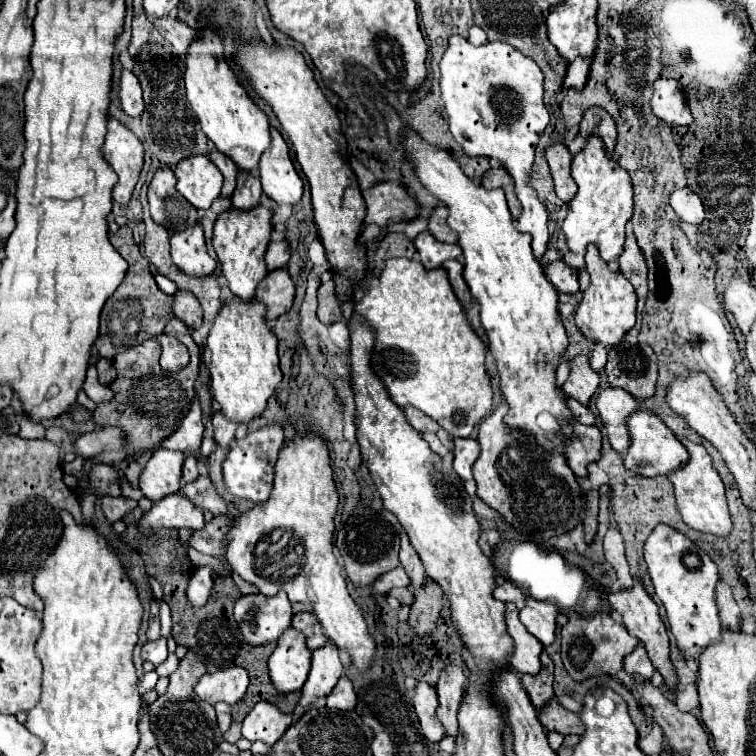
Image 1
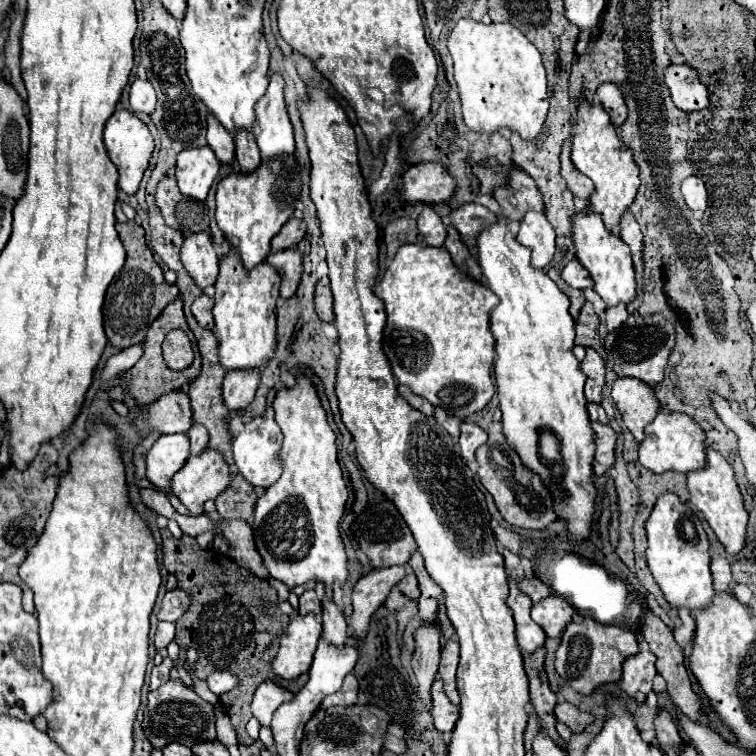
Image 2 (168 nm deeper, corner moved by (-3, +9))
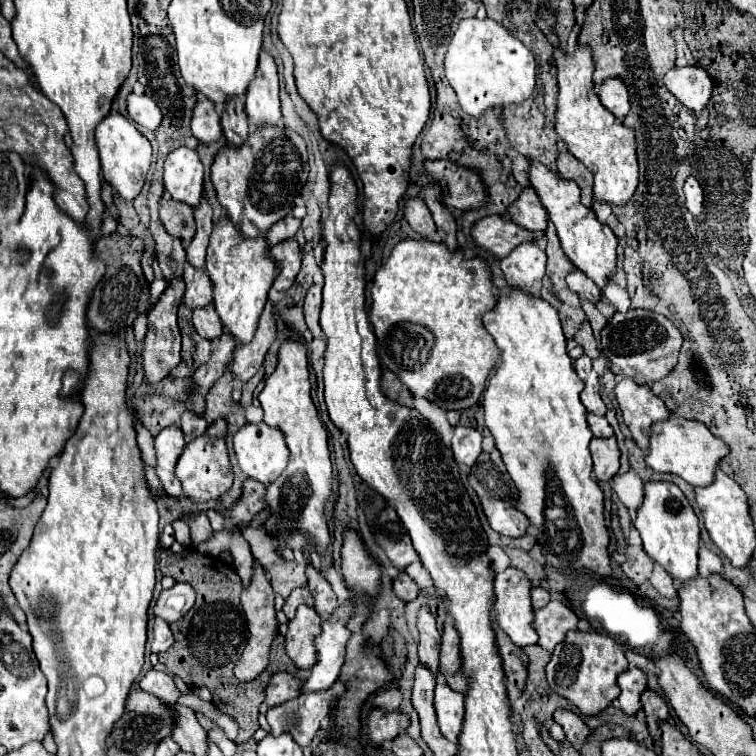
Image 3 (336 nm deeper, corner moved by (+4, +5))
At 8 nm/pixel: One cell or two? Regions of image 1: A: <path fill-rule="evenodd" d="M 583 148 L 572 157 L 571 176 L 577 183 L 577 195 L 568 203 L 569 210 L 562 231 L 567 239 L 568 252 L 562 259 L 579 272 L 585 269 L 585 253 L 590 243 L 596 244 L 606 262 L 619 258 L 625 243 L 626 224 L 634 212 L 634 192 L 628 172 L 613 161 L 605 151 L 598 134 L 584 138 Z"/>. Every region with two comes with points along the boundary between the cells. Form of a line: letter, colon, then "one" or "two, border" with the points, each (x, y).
A: one

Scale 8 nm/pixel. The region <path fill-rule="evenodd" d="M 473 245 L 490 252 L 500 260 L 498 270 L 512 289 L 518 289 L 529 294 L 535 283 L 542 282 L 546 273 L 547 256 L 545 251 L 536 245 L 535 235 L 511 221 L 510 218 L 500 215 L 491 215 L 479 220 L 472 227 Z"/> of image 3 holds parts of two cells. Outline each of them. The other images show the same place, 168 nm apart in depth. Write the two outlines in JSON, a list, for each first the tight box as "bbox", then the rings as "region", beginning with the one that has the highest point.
[{"bbox":[472,215,535,260],"region":[[[491,215],[479,220],[472,227],[472,239],[475,247],[486,250],[501,260],[520,243],[535,241],[535,235],[506,215]]]},{"bbox":[498,243,547,294],"region":[[[520,243],[500,260],[498,270],[512,289],[529,294],[535,283],[542,282],[546,273],[547,256],[536,243]]]}]

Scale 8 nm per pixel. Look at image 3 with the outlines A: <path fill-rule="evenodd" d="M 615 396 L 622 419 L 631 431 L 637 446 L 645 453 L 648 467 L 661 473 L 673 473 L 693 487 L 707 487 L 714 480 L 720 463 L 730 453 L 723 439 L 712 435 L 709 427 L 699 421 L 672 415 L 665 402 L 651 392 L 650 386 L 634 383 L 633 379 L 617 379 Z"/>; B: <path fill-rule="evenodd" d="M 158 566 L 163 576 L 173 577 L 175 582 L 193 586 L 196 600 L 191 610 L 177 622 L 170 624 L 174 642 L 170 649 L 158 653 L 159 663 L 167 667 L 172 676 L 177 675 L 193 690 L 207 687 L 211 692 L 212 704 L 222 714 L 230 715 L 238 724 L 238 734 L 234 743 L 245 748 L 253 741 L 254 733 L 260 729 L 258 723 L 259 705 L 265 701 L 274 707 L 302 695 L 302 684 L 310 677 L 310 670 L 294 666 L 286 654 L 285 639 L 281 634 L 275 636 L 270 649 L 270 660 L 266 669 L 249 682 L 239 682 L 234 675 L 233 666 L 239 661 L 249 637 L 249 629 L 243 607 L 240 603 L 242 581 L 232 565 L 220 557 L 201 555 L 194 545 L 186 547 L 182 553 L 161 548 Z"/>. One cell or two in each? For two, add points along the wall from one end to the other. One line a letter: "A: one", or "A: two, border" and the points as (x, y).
A: two, border (672, 415), (665, 420), (656, 422), (651, 427), (646, 453)
B: two, border (303, 680), (289, 672), (276, 672), (268, 680), (264, 689), (264, 700)

